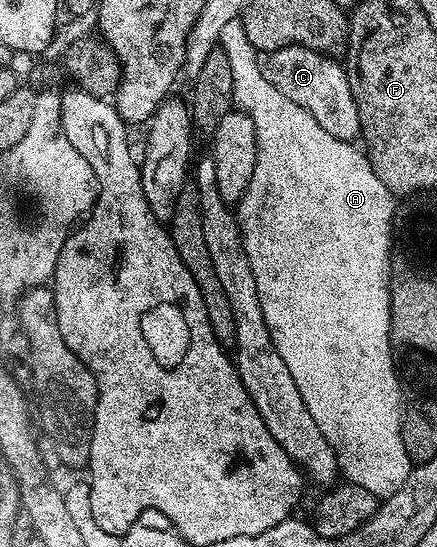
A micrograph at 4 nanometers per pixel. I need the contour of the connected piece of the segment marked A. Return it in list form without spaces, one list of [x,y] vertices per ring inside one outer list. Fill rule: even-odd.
[[[242,19],[234,20],[224,26],[219,35],[218,47],[225,50],[226,56],[229,57],[229,63],[233,65],[233,98],[235,99],[235,104],[238,105],[241,111],[243,111],[243,113],[245,113],[253,122],[253,126],[255,127],[255,141],[259,147],[259,153],[255,159],[255,169],[251,175],[251,181],[249,182],[247,191],[244,192],[241,197],[241,203],[243,203],[243,205],[241,205],[240,208],[237,208],[237,212],[241,217],[245,254],[249,254],[249,266],[253,266],[253,278],[257,278],[257,294],[261,298],[261,314],[265,314],[265,322],[269,326],[269,330],[273,334],[273,342],[277,346],[277,354],[281,354],[281,358],[285,358],[285,366],[289,366],[289,374],[293,374],[293,382],[297,382],[297,390],[301,390],[301,398],[305,398],[305,406],[309,406],[309,414],[313,414],[313,422],[317,422],[317,426],[321,426],[321,434],[325,434],[329,446],[335,451],[336,456],[339,457],[342,479],[348,484],[356,484],[365,490],[369,490],[369,494],[373,494],[374,496],[380,498],[389,497],[394,494],[405,481],[407,481],[413,467],[409,454],[405,454],[405,442],[403,441],[405,392],[401,387],[401,376],[397,371],[397,360],[395,364],[394,358],[396,359],[396,357],[393,355],[393,349],[391,347],[391,258],[393,255],[393,244],[391,248],[391,219],[395,216],[396,201],[393,199],[391,191],[381,182],[381,178],[377,178],[377,174],[373,170],[371,161],[368,160],[366,151],[364,151],[362,147],[354,148],[356,145],[350,140],[333,138],[333,134],[329,134],[324,130],[324,128],[317,123],[317,118],[313,118],[313,114],[309,114],[309,110],[305,106],[297,106],[297,102],[292,102],[291,99],[285,98],[285,94],[281,94],[281,90],[277,90],[277,86],[273,86],[272,83],[269,82],[269,78],[265,78],[260,53],[256,52],[253,42],[249,42],[249,34],[245,34],[245,26],[243,25]]]

